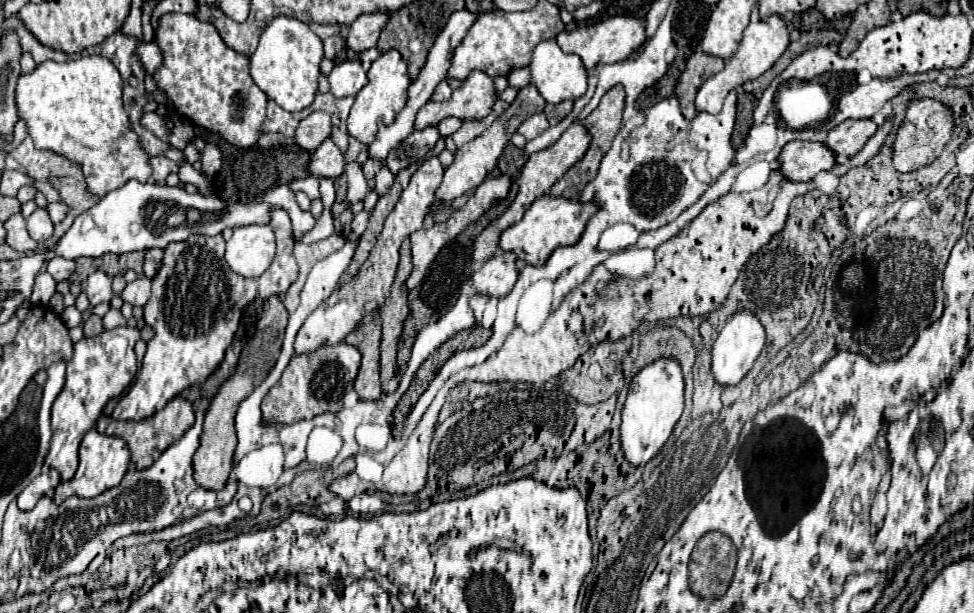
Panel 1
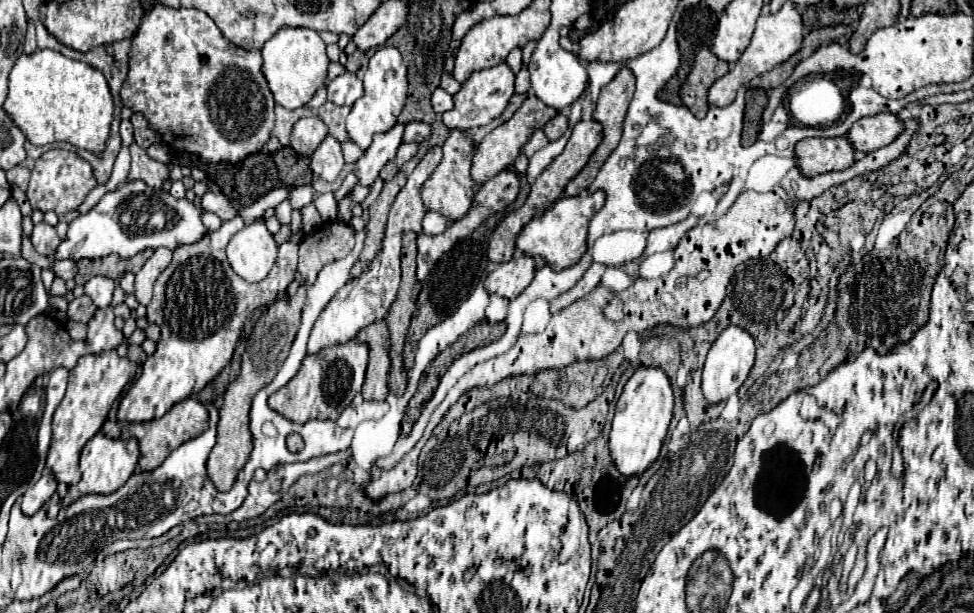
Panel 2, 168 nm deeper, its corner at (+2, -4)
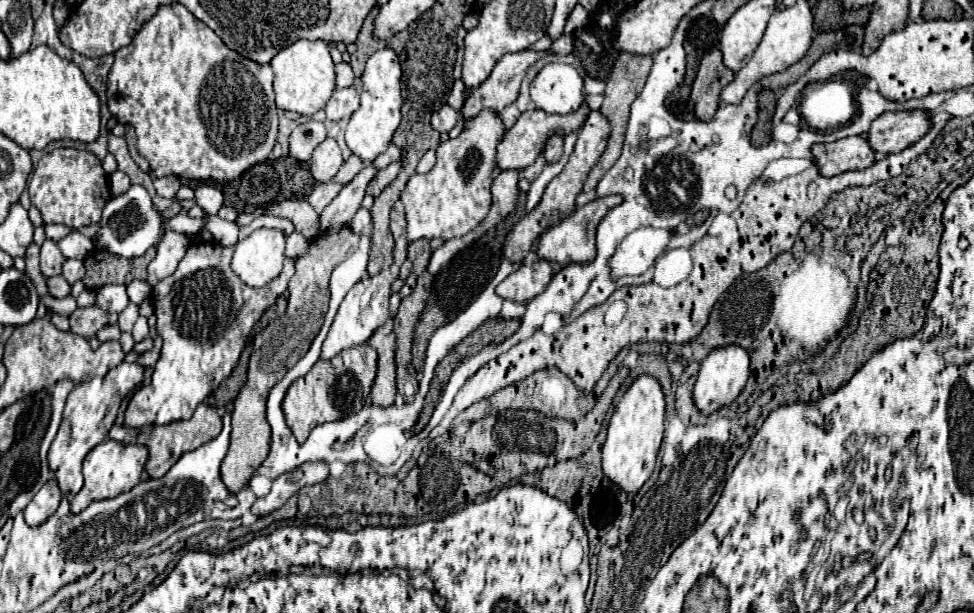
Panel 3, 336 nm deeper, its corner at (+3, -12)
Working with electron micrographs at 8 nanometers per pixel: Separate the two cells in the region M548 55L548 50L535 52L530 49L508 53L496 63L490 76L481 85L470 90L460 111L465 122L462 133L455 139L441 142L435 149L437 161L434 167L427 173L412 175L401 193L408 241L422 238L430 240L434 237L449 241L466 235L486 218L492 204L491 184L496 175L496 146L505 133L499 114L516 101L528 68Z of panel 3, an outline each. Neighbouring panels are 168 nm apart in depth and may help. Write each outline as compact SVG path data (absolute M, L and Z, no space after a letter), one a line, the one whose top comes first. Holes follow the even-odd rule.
M530 49L525 51L518 51L516 53L508 53L496 63L494 69L490 72L490 76L483 81L481 85L478 85L475 89L470 90L468 99L464 100L464 105L460 113L463 115L464 122L473 119L478 116L480 112L490 109L498 114L505 107L516 101L520 92L522 78L526 76L526 72L531 65L534 65L539 59L547 57L549 55L548 50L535 52Z
M490 109L465 121L463 126L464 130L460 135L455 139L449 138L447 141L441 142L440 146L435 149L437 161L434 167L427 173L412 175L401 193L400 200L404 203L407 219L408 241L422 238L430 240L434 237L449 241L456 237L462 237L476 228L488 215L492 204L491 184L496 175L496 146L502 140L505 130L499 114Z

